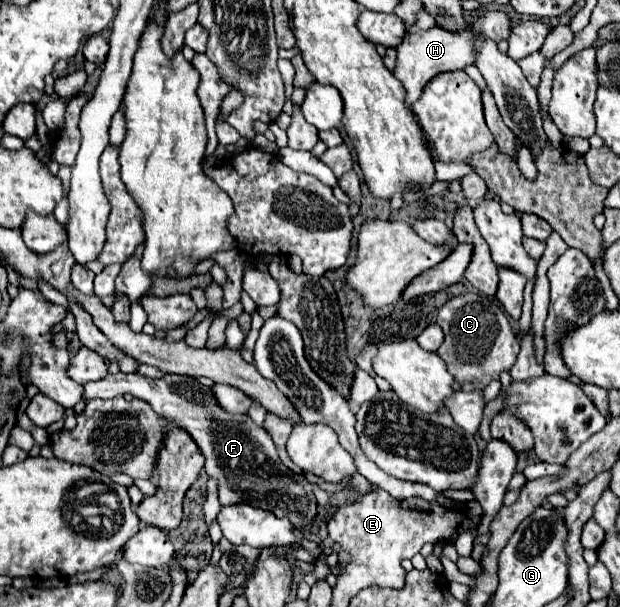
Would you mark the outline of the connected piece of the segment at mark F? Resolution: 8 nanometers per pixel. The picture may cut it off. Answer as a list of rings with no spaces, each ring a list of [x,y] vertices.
[[[124,372],[108,374],[106,378],[84,386],[84,400],[114,398],[124,394],[132,394],[134,398],[148,402],[156,414],[192,434],[206,458],[206,474],[218,482],[220,506],[250,504],[254,508],[268,510],[278,518],[288,518],[296,526],[306,526],[312,522],[318,504],[306,476],[288,470],[280,462],[270,434],[256,426],[250,416],[226,412],[216,402],[210,386],[202,386],[194,376],[164,374],[162,378],[148,378],[142,374]]]

